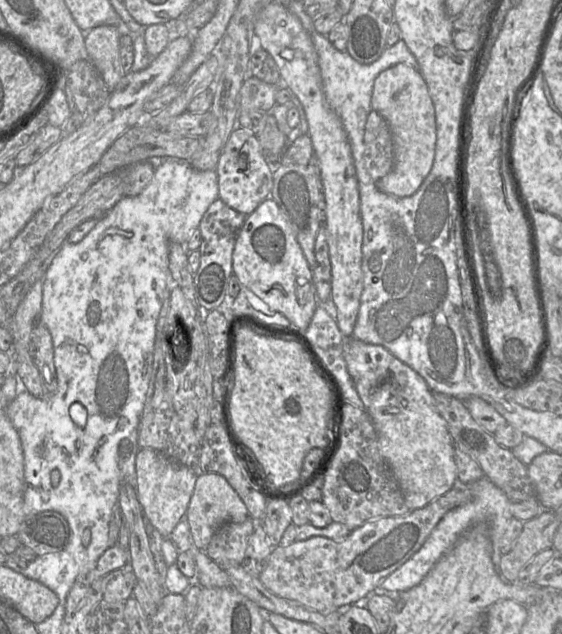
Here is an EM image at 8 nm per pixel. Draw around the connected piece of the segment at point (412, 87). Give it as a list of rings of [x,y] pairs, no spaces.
[[[398,63],[379,73],[373,85],[371,108],[388,124],[394,154],[392,170],[375,181],[375,185],[380,191],[395,197],[410,197],[417,192],[432,169],[437,139],[434,104],[419,69]]]

